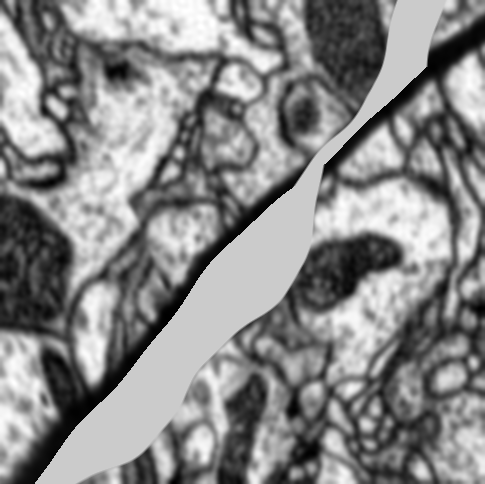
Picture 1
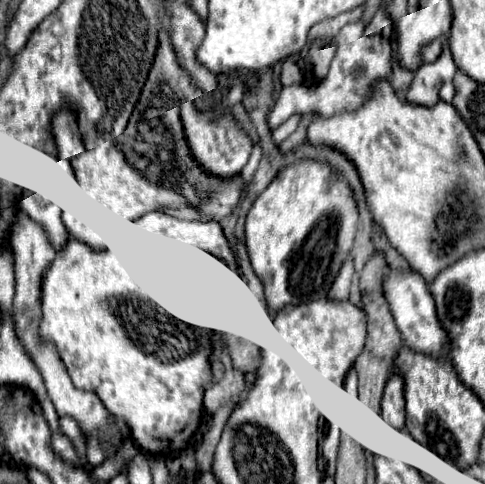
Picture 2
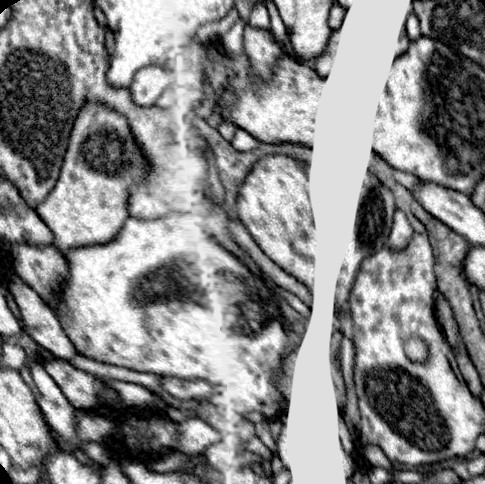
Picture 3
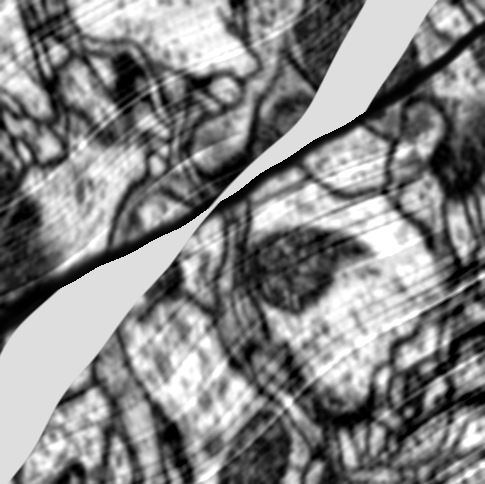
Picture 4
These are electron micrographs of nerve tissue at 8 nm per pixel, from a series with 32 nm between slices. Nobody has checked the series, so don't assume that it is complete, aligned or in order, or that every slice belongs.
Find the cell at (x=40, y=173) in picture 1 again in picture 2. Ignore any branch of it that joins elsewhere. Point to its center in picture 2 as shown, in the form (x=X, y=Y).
(x=424, y=90)

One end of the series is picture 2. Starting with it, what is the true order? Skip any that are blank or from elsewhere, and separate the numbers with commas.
2, 4, 3, 1

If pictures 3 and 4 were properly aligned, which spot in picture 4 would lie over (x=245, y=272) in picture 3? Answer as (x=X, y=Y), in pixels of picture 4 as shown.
(x=252, y=248)

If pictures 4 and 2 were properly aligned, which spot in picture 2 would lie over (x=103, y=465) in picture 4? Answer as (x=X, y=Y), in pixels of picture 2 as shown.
(x=407, y=412)

